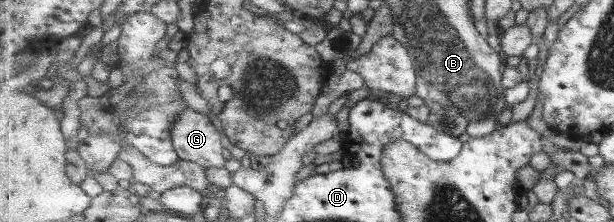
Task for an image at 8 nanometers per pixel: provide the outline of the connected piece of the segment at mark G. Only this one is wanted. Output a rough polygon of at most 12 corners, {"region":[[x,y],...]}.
{"region":[[187,107],[172,135],[180,160],[228,164],[218,128]]}

